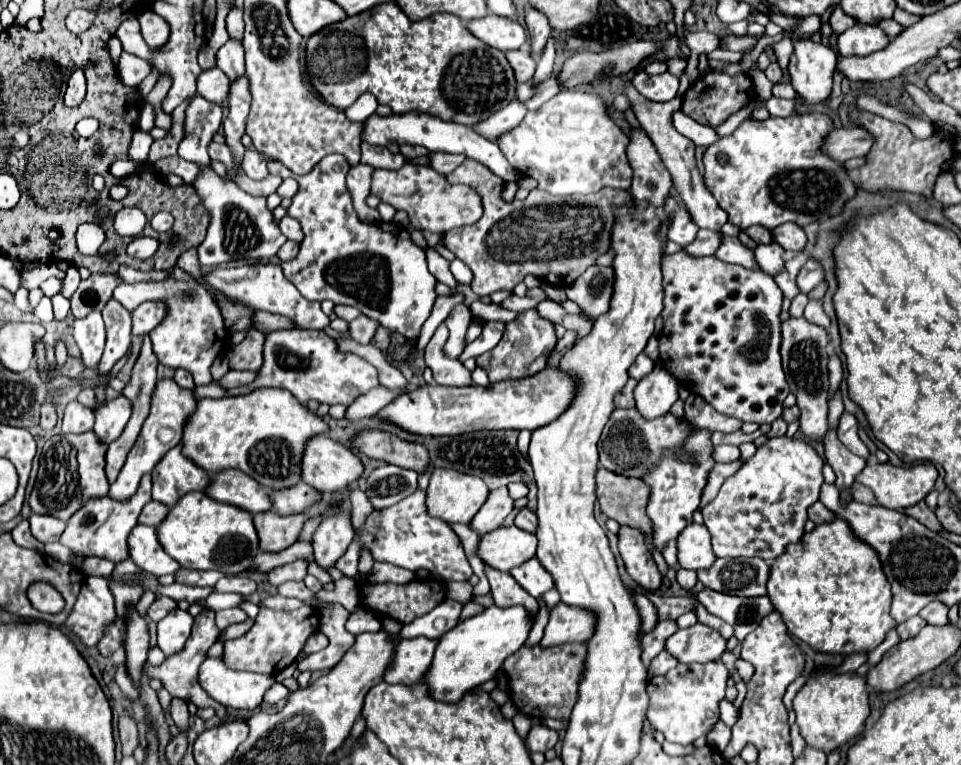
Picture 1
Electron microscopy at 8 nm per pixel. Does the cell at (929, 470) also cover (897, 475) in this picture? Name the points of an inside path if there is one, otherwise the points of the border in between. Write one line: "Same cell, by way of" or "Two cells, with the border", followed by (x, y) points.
Same cell, by way of (914, 476)

